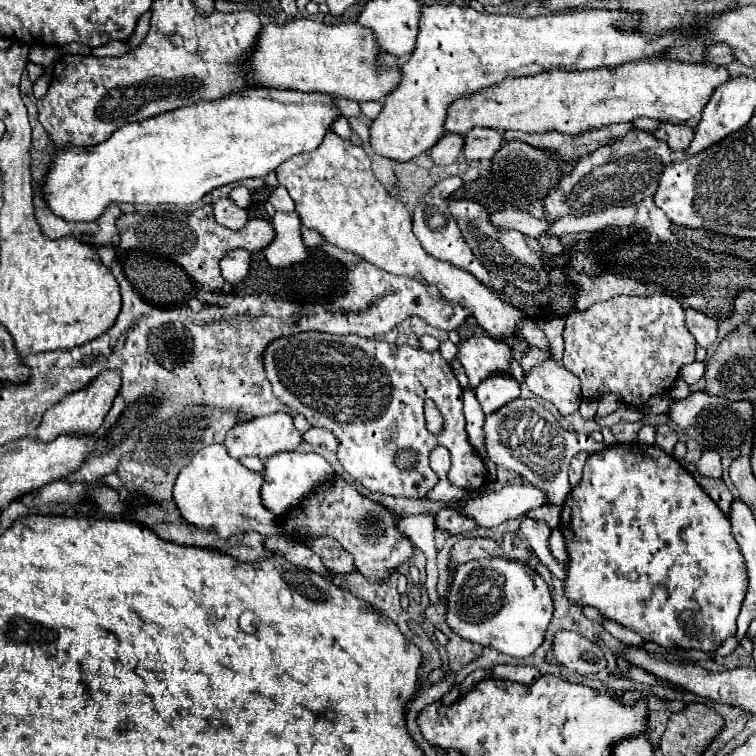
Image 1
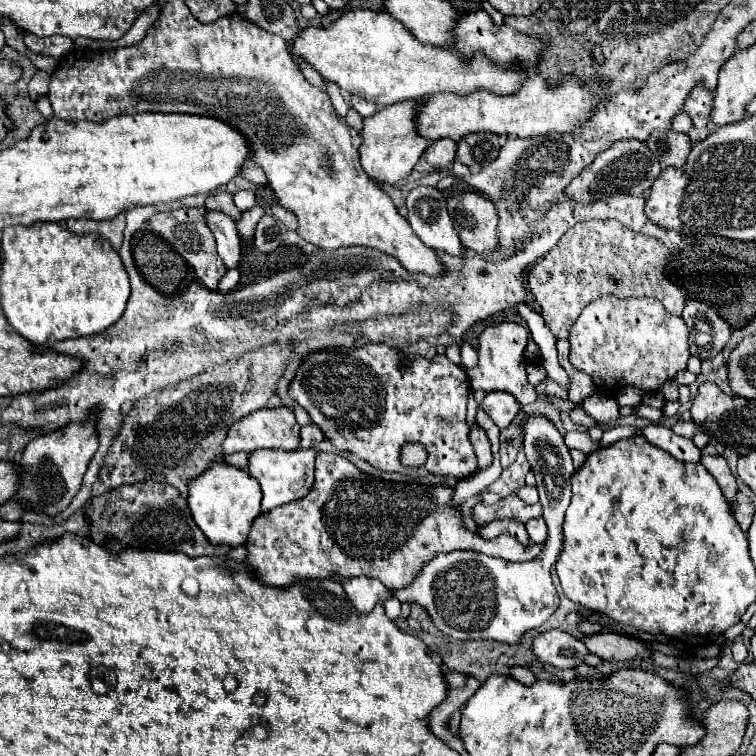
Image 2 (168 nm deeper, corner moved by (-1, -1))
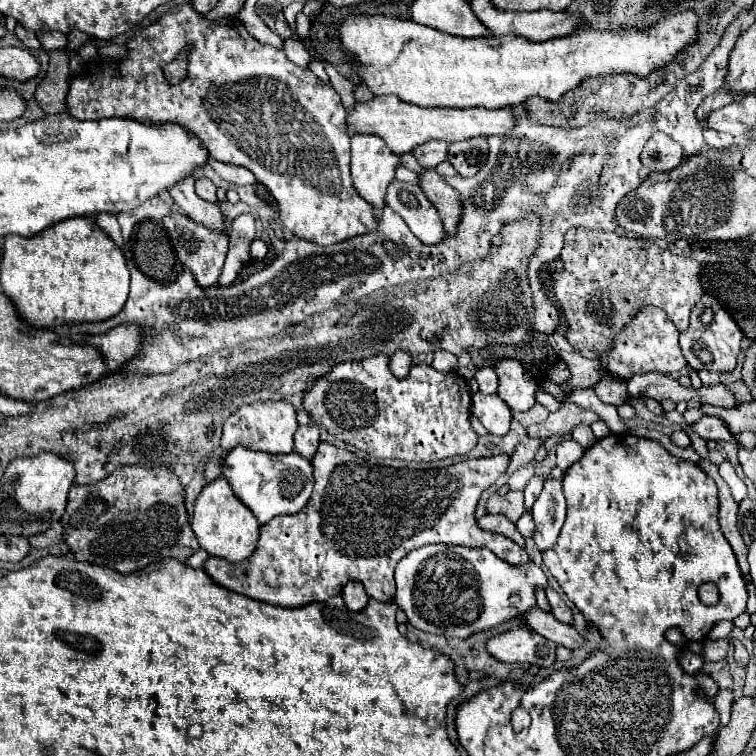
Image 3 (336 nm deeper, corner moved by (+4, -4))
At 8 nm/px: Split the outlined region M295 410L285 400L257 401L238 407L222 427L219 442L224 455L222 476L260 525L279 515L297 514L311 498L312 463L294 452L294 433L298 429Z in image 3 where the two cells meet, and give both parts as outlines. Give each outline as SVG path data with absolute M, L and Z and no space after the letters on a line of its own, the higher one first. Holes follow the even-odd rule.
M257 401L238 407L225 420L220 438L220 448L226 456L234 447L240 446L255 452L281 455L294 452L294 433L298 429L296 409L288 401Z
M237 446L223 457L222 476L229 482L234 494L249 507L260 525L279 515L297 514L308 503L314 486L310 459L296 452L272 455Z

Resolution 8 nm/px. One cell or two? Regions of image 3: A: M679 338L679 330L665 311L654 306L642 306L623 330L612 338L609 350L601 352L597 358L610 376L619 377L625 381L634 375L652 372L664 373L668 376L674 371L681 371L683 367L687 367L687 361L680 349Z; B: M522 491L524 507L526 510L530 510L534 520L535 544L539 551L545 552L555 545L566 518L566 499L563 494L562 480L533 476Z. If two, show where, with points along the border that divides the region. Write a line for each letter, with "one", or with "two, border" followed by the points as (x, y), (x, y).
A: one
B: two, border (545, 477), (540, 492), (531, 505), (530, 510)

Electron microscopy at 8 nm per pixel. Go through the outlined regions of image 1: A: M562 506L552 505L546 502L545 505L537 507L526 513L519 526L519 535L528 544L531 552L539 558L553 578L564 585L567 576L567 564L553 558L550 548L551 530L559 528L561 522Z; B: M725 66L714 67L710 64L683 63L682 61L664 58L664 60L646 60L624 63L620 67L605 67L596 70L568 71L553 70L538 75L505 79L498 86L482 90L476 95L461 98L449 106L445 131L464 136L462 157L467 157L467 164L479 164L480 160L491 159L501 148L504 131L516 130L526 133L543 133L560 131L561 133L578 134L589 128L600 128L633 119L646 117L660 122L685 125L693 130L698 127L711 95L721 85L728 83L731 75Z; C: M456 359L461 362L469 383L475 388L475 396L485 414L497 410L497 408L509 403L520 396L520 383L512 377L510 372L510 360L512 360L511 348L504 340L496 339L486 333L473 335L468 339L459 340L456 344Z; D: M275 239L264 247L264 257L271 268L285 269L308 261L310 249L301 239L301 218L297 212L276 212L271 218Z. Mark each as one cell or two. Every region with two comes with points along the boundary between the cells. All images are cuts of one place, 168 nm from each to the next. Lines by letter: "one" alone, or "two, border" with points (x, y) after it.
A: two, border (526, 516), (541, 520), (550, 530)
B: two, border (502, 132), (498, 128), (477, 126), (473, 127), (464, 136)
C: two, border (510, 373), (497, 371), (487, 375), (476, 387)
D: one

